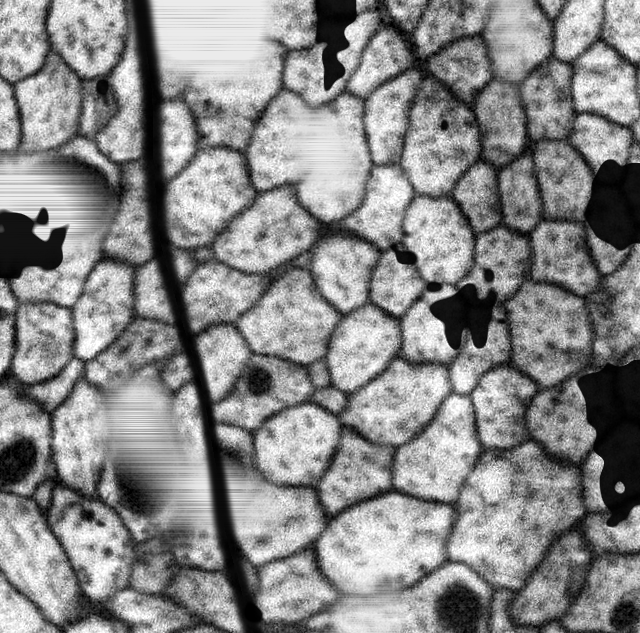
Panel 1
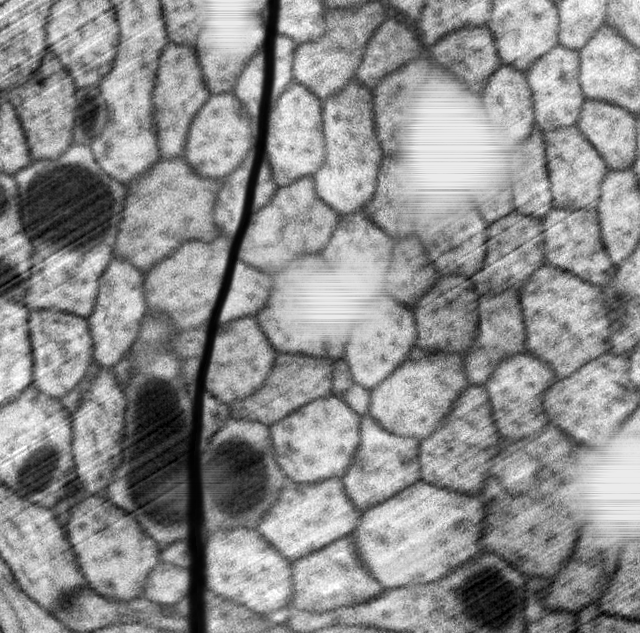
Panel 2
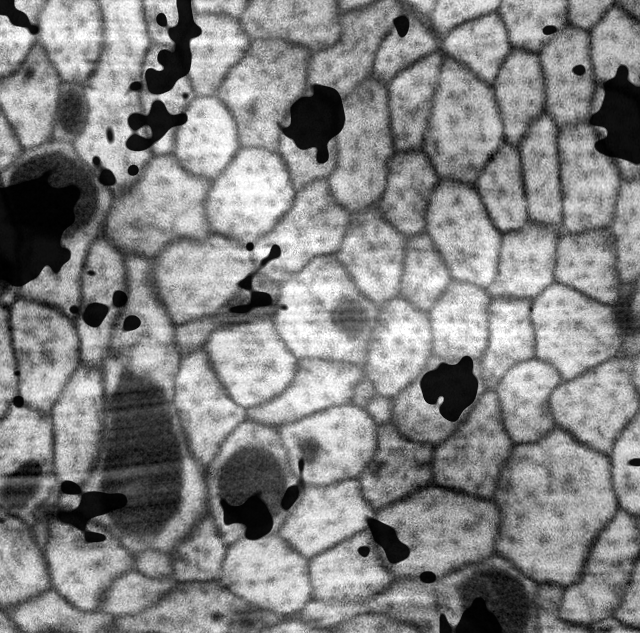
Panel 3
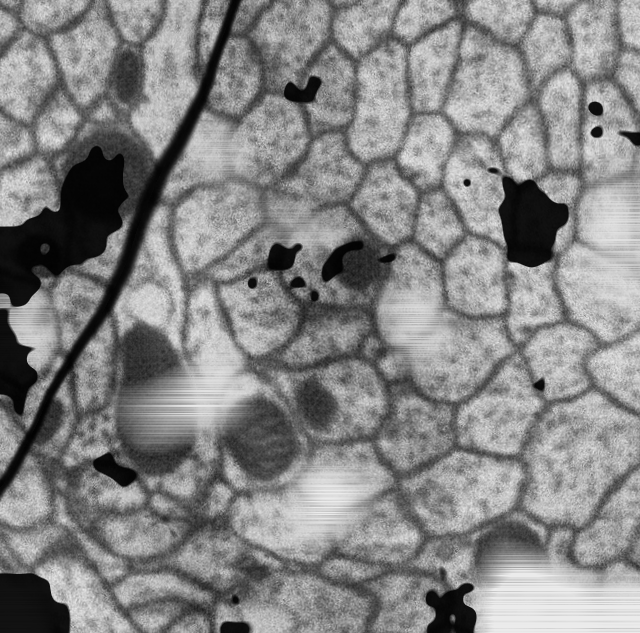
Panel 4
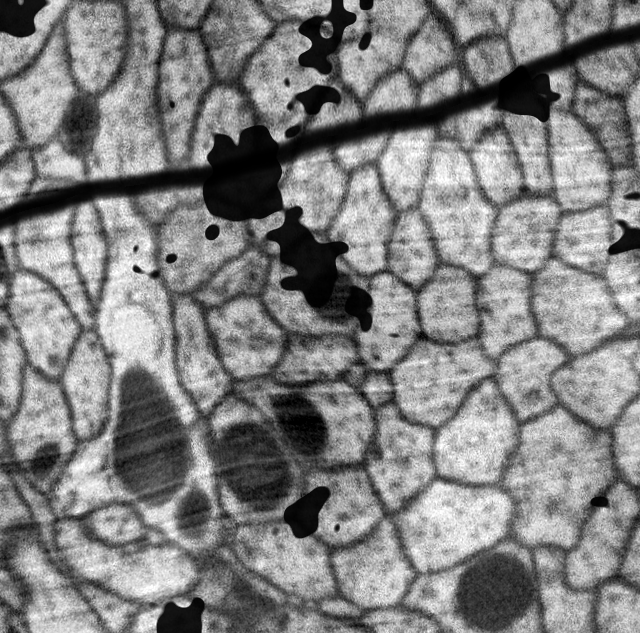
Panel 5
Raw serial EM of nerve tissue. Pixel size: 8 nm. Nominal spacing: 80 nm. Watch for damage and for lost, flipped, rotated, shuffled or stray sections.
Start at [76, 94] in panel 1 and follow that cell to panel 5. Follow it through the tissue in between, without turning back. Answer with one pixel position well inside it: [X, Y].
[41, 97]

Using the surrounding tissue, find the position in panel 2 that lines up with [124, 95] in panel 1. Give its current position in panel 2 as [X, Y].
[119, 105]

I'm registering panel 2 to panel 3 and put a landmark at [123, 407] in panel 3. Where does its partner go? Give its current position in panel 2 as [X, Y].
[141, 398]

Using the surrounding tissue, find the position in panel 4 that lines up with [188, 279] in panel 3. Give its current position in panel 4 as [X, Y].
[194, 231]

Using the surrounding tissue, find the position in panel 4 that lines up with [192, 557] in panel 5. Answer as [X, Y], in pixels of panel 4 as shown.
[187, 524]

